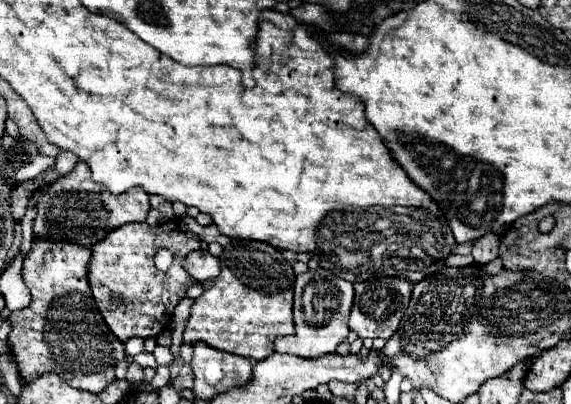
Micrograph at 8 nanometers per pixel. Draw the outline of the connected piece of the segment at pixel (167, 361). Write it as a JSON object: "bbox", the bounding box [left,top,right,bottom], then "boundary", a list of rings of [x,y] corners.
{"bbox":[153,345,175,367],"boundary":[[[157,345],[157,347],[155,347],[155,351],[153,351],[153,355],[155,355],[155,359],[157,359],[157,363],[159,363],[159,365],[165,365],[165,367],[171,367],[171,365],[173,365],[175,355],[171,353],[171,349]]]}

